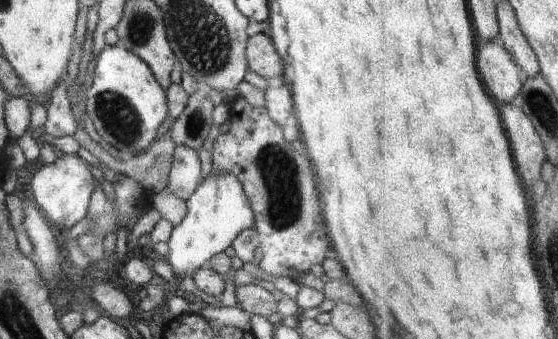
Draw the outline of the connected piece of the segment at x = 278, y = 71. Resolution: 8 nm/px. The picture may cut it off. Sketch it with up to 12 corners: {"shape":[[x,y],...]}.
{"shape":[[266,33],[249,37],[249,69],[267,81],[287,77],[287,63]]}

